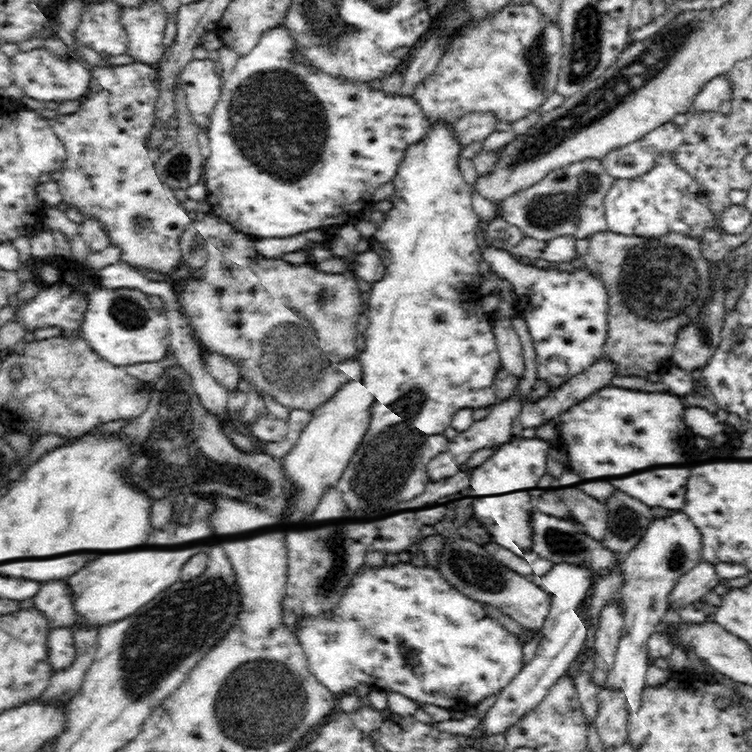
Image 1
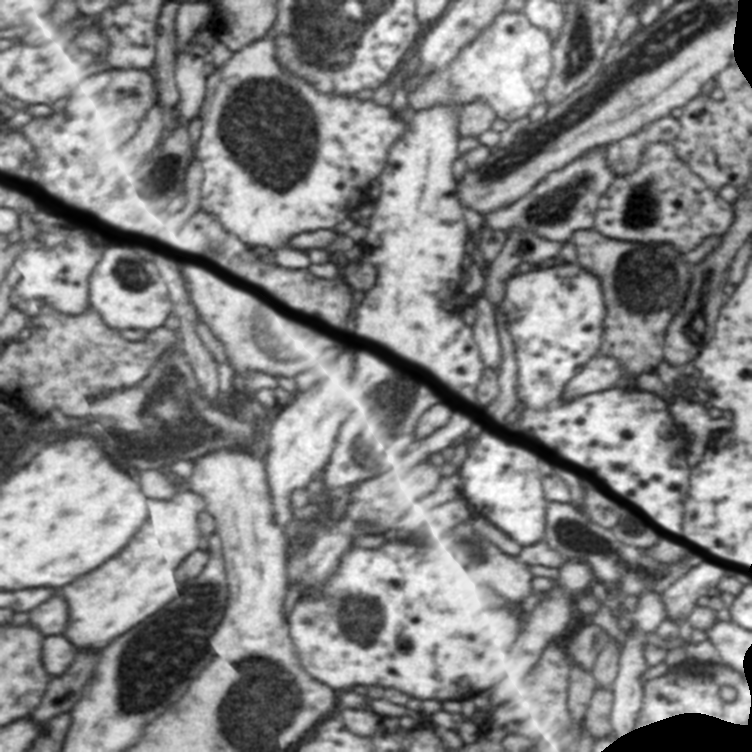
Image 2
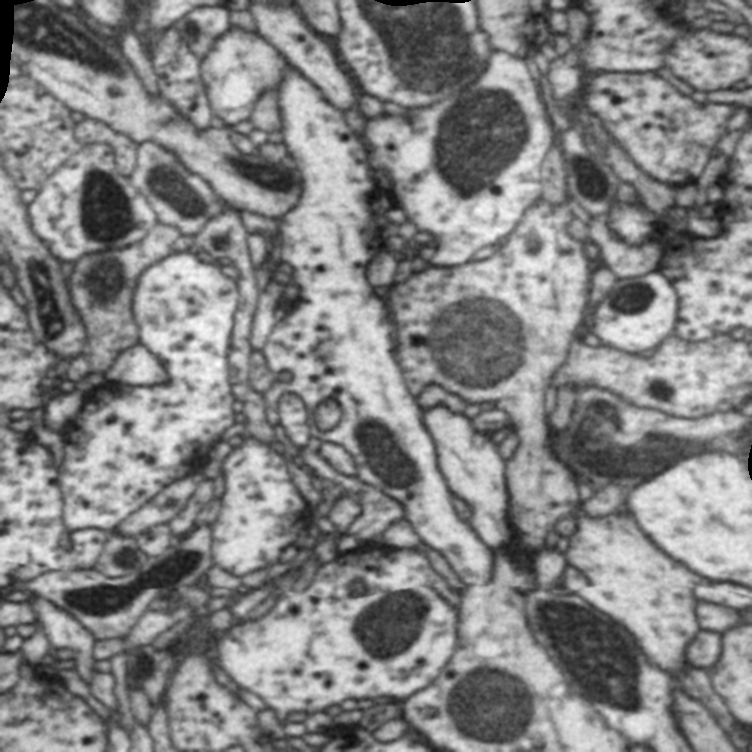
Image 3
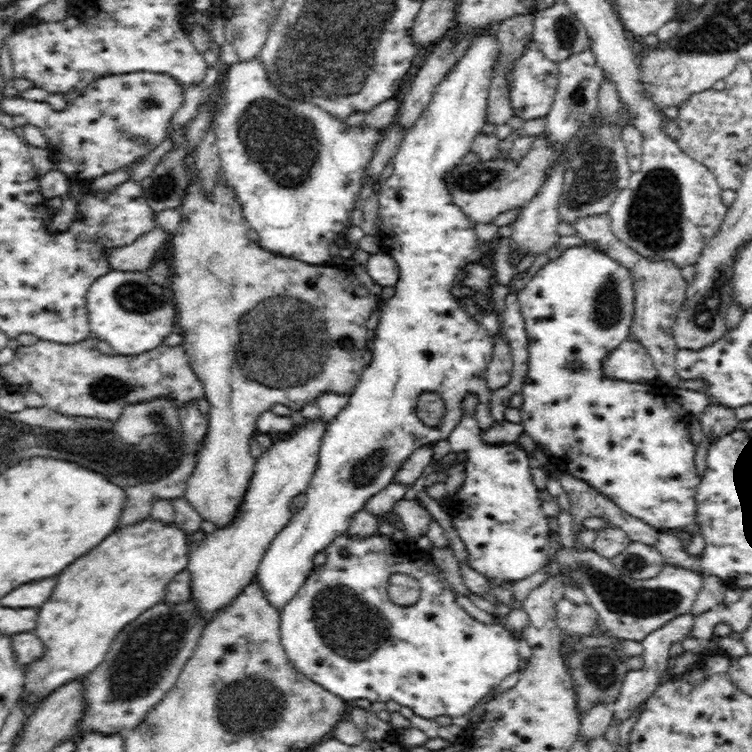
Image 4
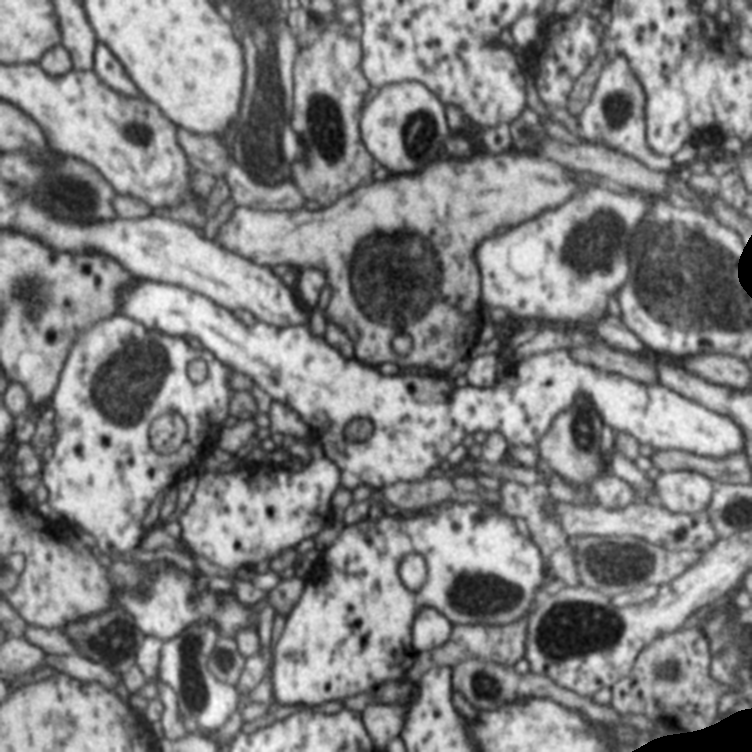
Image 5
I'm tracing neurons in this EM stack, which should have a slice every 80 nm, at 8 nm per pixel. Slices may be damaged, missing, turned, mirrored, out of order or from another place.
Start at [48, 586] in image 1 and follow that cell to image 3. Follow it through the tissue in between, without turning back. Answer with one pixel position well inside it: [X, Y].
[717, 618]

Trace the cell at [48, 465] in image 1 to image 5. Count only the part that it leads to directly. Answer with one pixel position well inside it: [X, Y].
[148, 7]

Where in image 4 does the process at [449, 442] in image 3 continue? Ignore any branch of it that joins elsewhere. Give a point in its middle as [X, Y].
[224, 565]

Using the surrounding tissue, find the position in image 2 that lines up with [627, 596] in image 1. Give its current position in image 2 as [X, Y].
[635, 589]

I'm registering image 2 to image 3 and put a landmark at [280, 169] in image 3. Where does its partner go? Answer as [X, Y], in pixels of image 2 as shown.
[467, 168]

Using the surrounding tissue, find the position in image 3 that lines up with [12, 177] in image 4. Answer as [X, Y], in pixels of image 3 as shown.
[749, 178]

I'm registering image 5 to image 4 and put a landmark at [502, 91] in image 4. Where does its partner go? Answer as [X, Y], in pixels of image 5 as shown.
[676, 459]

